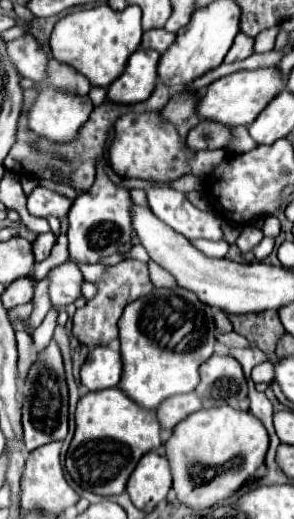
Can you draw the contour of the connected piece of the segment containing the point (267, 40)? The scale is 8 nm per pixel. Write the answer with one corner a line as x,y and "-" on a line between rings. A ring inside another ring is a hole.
278,26
276,28
270,28
270,30
264,30
256,36
254,40
254,50
256,52
268,52
268,50
274,50
274,40
276,40
276,34
278,34

